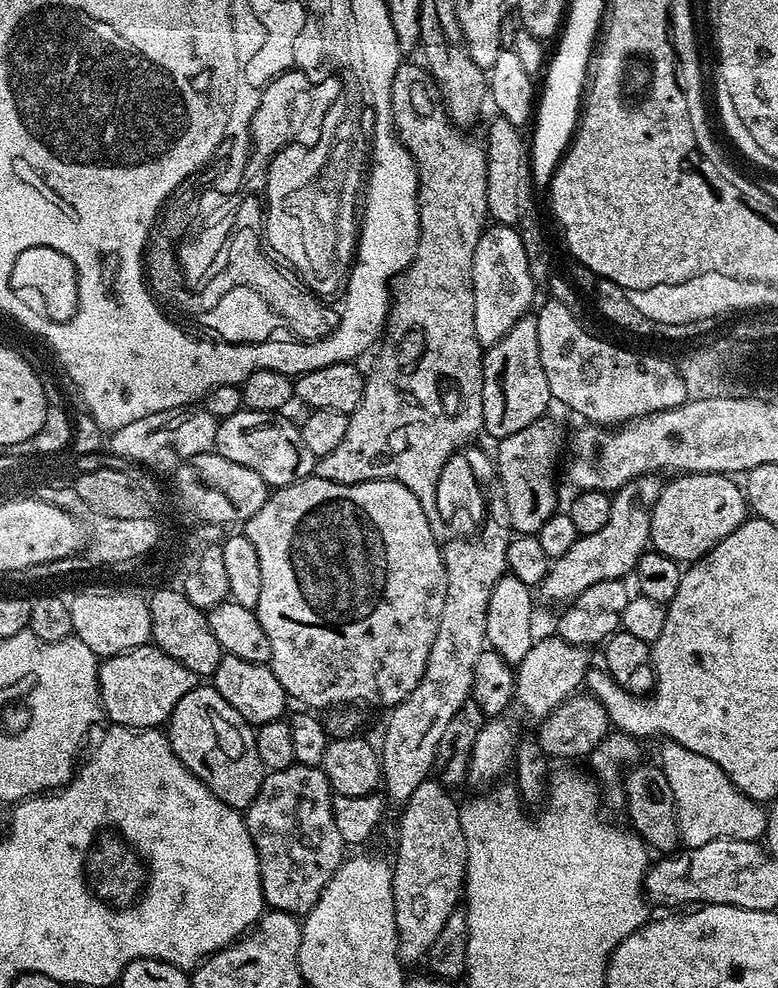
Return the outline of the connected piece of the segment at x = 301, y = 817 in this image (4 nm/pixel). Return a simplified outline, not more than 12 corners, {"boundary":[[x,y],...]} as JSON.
{"boundary":[[323,768],[268,772],[244,821],[271,911],[297,918],[344,863]]}

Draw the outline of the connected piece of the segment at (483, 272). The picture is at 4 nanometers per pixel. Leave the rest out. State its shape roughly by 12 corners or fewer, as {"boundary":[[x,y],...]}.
{"boundary":[[512,226],[474,250],[474,334],[494,346],[529,315],[538,284]]}

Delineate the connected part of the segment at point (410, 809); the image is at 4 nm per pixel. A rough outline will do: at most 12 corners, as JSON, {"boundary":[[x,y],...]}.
{"boundary":[[403,801],[392,864],[400,959],[425,959],[462,900],[460,804]]}

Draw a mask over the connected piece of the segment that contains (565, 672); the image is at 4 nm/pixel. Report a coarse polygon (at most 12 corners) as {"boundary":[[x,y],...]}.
{"boundary":[[549,634],[515,665],[515,703],[550,715],[584,684],[589,649]]}

